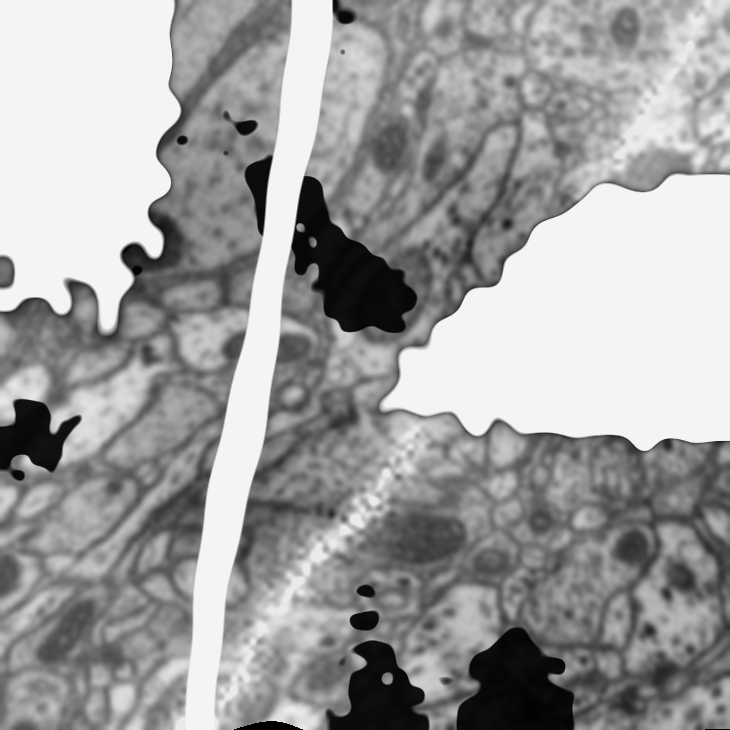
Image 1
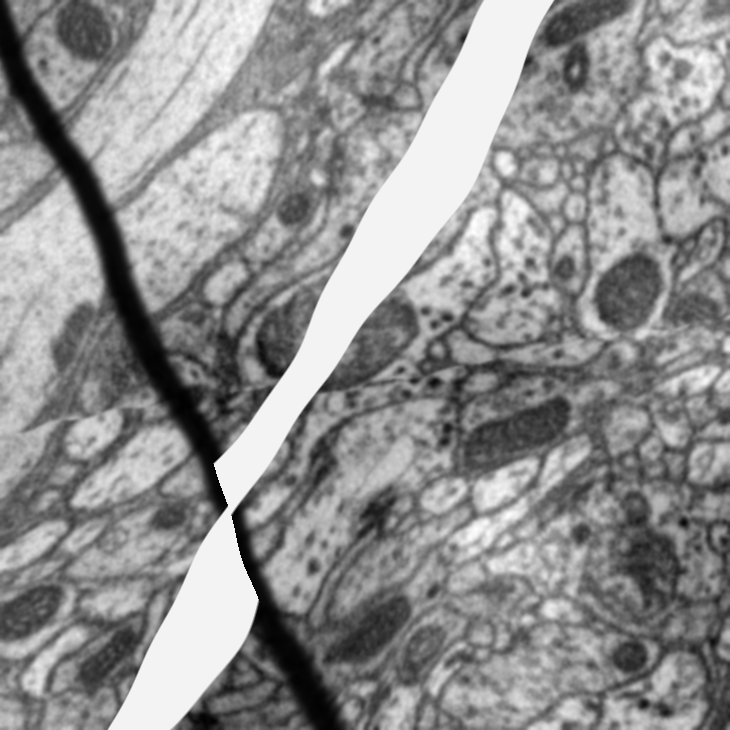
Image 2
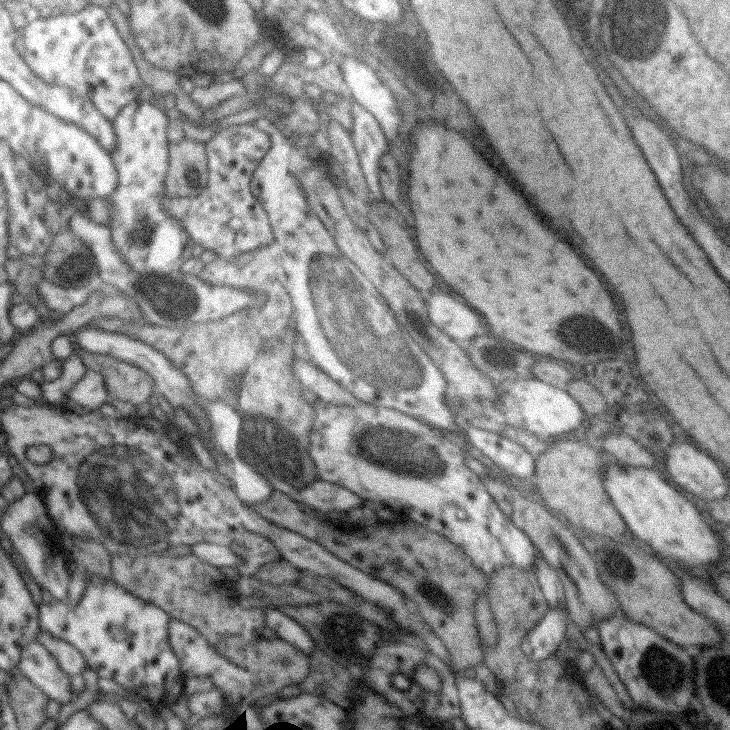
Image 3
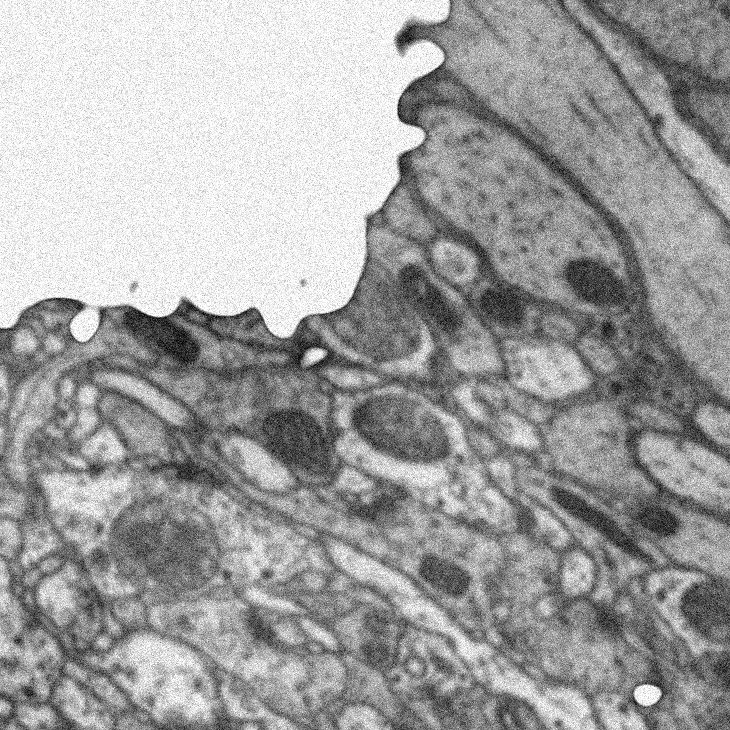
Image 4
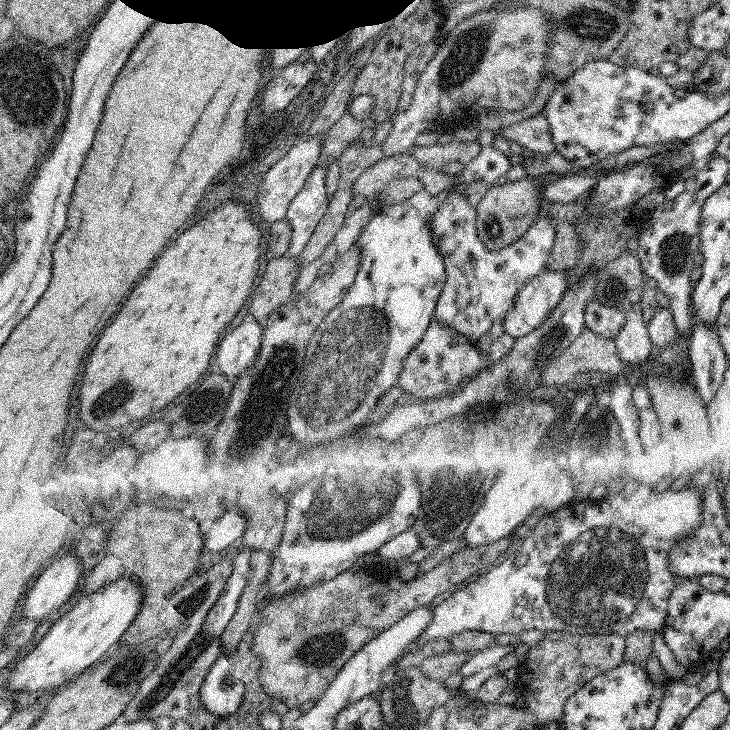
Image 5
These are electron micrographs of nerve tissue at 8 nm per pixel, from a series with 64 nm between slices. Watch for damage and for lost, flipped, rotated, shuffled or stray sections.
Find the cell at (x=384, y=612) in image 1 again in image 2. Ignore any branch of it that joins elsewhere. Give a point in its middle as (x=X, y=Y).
(x=368, y=689)

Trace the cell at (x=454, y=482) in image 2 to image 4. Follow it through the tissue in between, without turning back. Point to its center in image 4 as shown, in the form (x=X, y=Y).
(x=347, y=480)

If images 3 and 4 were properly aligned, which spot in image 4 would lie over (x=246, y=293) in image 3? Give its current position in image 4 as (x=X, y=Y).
(x=255, y=350)

